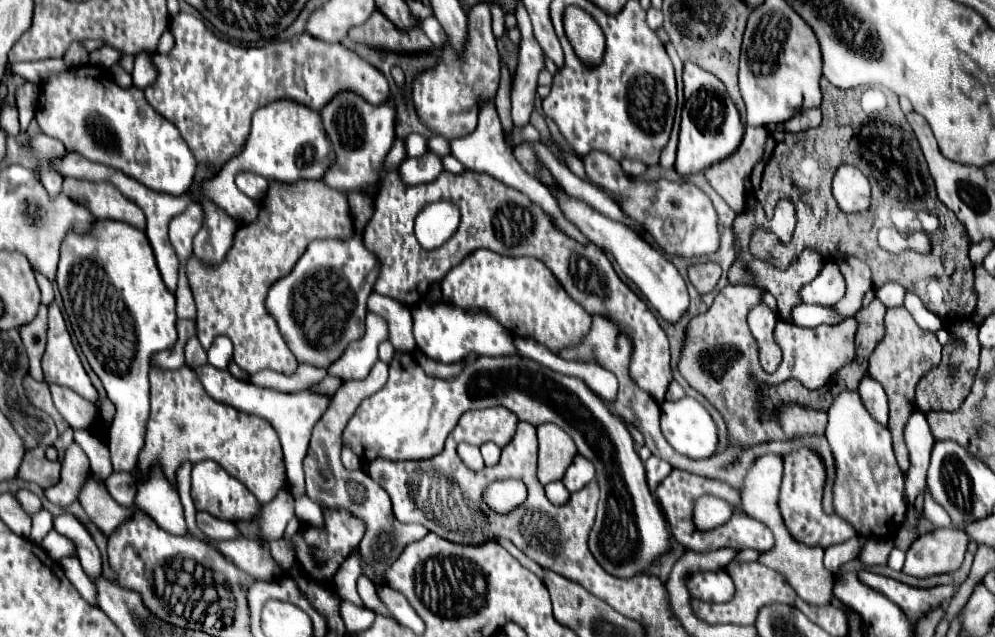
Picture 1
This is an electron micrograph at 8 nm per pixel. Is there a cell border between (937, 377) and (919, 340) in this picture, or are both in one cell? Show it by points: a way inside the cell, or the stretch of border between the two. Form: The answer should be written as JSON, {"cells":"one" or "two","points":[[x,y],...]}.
{"cells":"two","points":[[917,410],[917,405],[915,402],[916,387],[920,380],[930,370],[932,370],[933,368],[937,368],[940,365],[942,361],[943,346]]}

